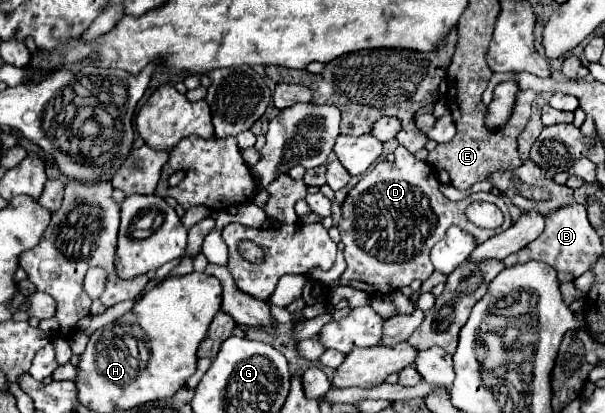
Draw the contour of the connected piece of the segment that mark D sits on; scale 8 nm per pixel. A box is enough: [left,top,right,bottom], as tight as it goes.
[339,145,511,293]

